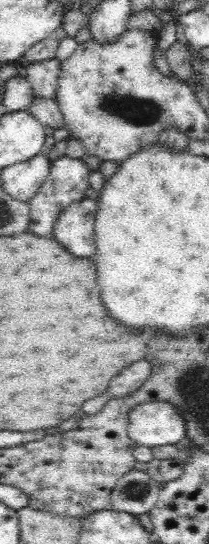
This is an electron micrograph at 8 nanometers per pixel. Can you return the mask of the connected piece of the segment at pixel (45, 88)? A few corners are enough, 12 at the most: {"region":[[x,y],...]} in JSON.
{"region":[[61,64],[26,66],[35,97],[56,100]]}

